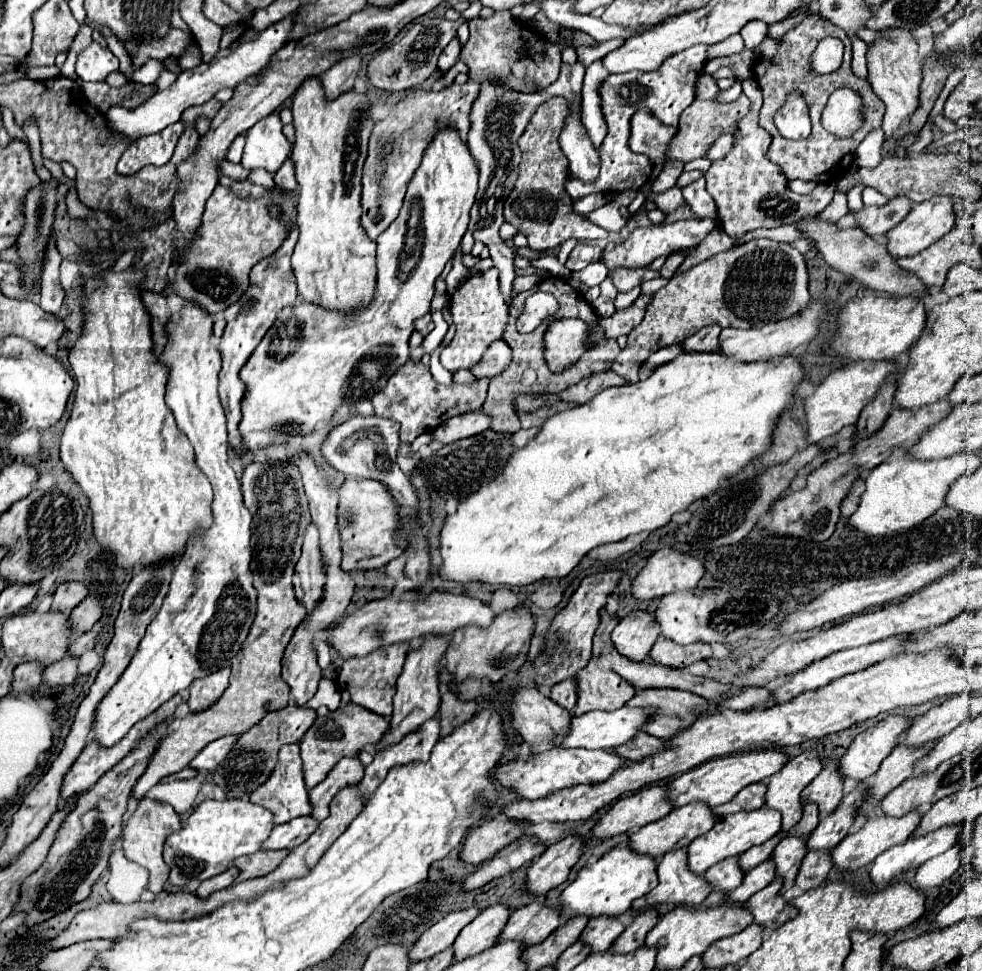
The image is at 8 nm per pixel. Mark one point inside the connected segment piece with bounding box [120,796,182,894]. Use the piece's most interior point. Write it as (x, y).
(143, 835)

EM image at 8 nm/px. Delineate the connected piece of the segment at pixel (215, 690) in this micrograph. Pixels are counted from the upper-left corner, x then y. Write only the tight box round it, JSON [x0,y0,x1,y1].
[188,668,230,712]

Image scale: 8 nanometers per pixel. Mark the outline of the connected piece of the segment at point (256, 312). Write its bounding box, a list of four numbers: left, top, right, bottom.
[218,230,298,458]

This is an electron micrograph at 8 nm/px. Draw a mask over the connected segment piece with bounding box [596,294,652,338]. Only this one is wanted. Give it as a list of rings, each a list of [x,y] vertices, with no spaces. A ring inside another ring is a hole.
[[[642,294],[642,296],[638,296],[638,300],[632,306],[628,306],[624,310],[616,310],[608,320],[604,320],[604,318],[596,320],[596,326],[600,326],[604,330],[606,338],[618,338],[622,334],[630,334],[630,330],[642,322],[650,300],[652,300],[652,296]]]

